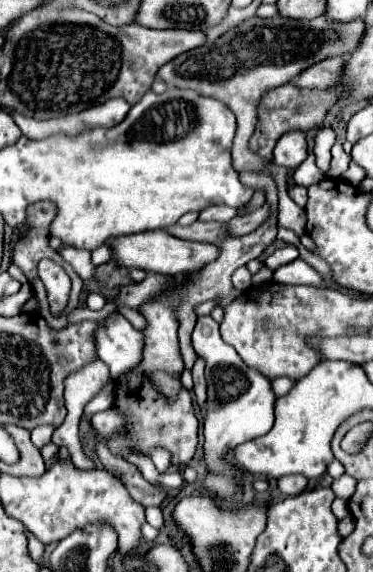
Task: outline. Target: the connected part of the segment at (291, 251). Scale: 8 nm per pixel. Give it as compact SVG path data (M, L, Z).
M285 245L285 247L281 247L281 249L275 249L275 251L265 259L265 265L273 271L273 269L277 269L279 265L289 263L289 261L293 261L293 259L297 259L297 257L299 257L299 251L297 251L293 245Z

